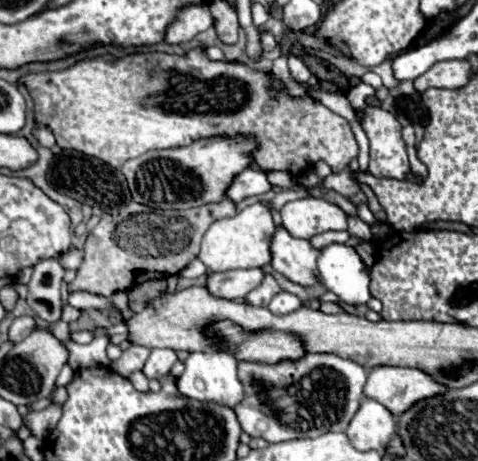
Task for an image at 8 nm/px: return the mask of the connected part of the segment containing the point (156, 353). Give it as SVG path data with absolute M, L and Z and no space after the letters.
M151 349L151 355L143 367L143 373L147 379L161 379L169 373L173 363L177 361L177 355L173 349Z

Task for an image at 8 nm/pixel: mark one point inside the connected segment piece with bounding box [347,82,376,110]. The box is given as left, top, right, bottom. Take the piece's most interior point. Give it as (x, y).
(360, 92)

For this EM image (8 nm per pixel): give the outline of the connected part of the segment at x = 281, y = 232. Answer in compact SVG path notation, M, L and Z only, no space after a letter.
M281 227L273 235L271 255L273 255L271 259L273 269L285 275L289 281L305 289L323 285L319 269L317 269L317 259L321 251L315 249L311 241L295 239Z

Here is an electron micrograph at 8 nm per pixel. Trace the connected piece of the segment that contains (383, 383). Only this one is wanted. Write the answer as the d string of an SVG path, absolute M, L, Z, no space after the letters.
M375 367L367 375L365 395L383 403L393 415L409 411L417 401L447 393L449 387L421 369Z

